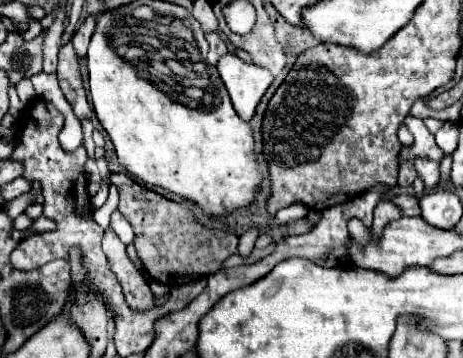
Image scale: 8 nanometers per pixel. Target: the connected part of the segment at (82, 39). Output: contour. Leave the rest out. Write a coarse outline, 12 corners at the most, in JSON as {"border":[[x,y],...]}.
{"border":[[85,19],[71,39],[77,57],[87,55],[95,21]]}

